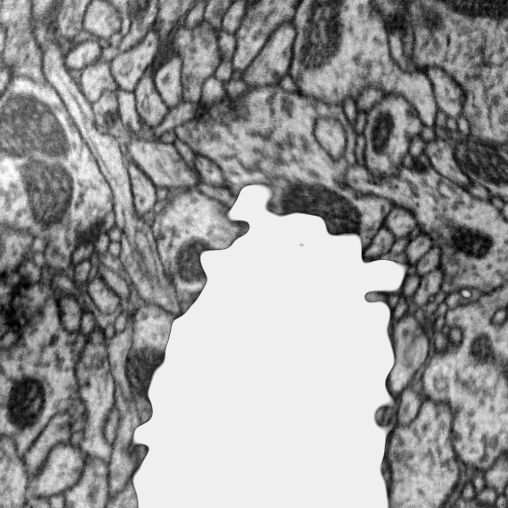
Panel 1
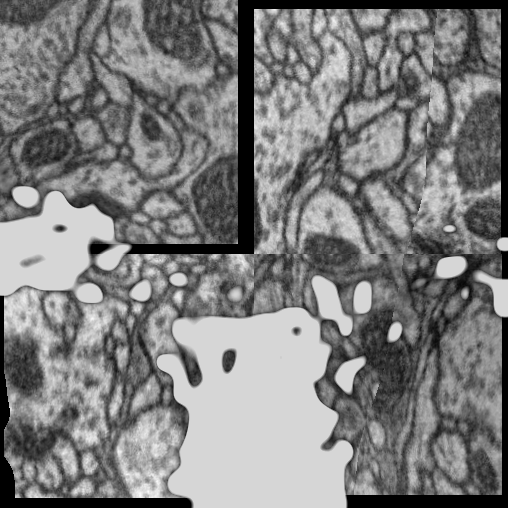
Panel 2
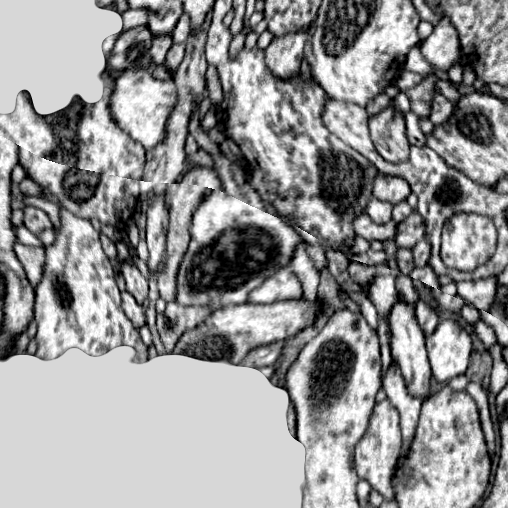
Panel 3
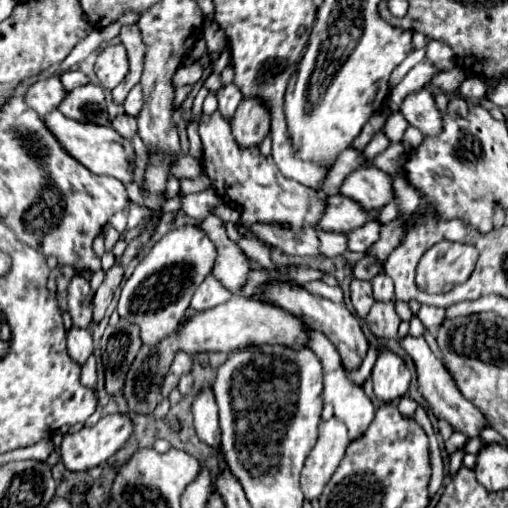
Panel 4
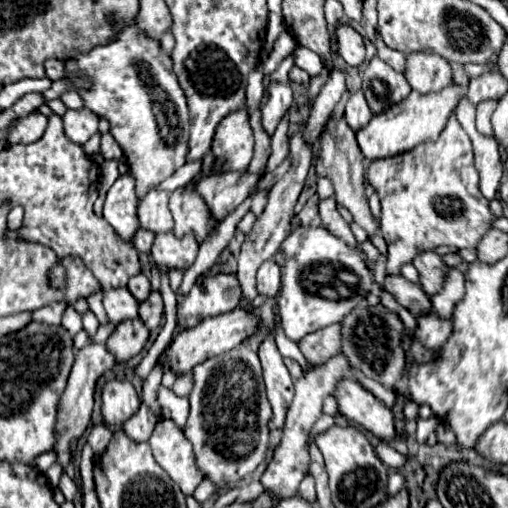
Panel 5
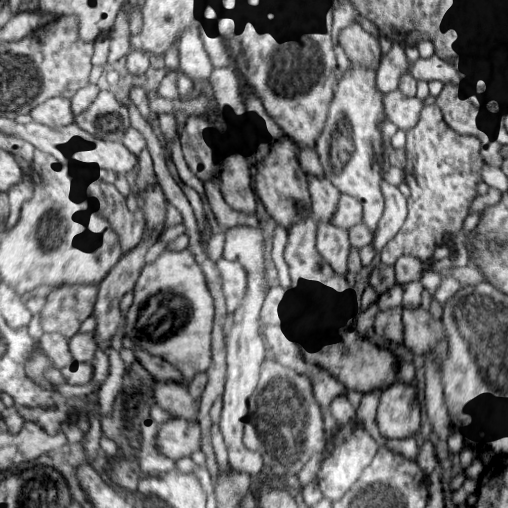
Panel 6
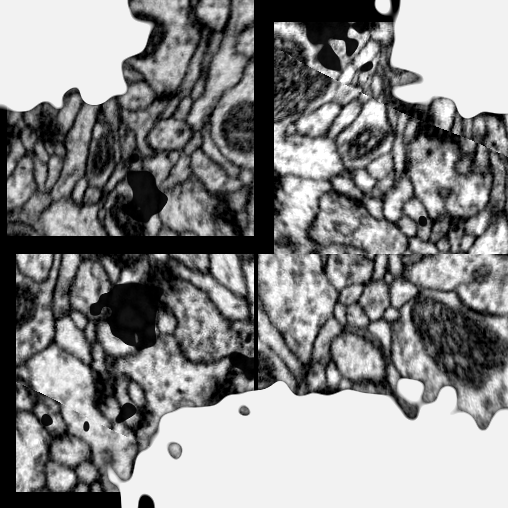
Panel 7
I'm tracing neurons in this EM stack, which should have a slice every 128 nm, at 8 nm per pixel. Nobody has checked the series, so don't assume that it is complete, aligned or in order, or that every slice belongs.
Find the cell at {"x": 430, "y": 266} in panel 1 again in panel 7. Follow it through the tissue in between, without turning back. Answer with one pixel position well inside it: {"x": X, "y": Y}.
{"x": 350, "y": 296}

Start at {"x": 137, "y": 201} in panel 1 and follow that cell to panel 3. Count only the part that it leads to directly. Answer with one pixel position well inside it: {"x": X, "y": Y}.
{"x": 157, "y": 224}

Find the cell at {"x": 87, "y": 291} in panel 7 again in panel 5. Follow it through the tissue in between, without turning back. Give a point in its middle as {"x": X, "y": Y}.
{"x": 153, "y": 20}

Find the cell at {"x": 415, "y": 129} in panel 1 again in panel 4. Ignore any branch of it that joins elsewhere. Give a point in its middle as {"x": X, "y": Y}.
{"x": 369, "y": 186}

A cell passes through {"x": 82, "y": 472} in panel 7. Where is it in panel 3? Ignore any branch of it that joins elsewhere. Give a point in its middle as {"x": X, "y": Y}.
{"x": 402, "y": 210}

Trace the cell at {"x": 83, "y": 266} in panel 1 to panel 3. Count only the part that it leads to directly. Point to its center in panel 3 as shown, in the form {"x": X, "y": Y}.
{"x": 110, "y": 248}

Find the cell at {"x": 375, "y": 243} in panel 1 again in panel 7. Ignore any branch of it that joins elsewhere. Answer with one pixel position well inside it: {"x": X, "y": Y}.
{"x": 61, "y": 481}

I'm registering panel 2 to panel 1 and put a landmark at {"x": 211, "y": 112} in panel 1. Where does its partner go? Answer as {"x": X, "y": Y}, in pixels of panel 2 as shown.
{"x": 293, "y": 95}

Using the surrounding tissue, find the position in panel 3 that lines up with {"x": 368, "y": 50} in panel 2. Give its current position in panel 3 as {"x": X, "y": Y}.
{"x": 190, "y": 19}

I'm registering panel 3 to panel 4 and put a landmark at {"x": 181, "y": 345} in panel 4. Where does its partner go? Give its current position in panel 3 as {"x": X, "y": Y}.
{"x": 243, "y": 335}

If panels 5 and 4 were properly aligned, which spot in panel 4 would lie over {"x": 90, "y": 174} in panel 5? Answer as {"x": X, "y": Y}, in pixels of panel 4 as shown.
{"x": 408, "y": 158}

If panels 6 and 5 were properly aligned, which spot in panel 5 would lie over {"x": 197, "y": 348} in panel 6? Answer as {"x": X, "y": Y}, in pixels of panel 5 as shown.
{"x": 307, "y": 310}

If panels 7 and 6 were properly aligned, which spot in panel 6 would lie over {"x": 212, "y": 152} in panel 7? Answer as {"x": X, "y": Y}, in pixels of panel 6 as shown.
{"x": 249, "y": 446}

